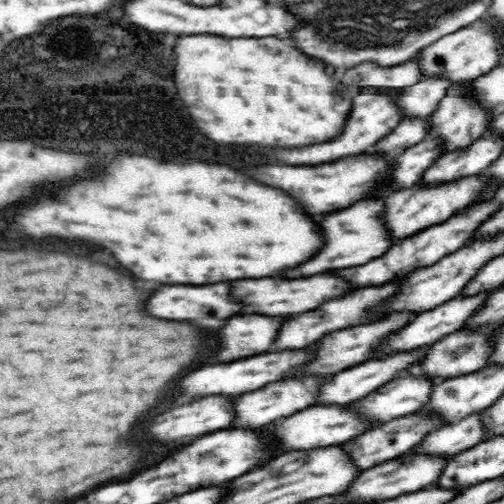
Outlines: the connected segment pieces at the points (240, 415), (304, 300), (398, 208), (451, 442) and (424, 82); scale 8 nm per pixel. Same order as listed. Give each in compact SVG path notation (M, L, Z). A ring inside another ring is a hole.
M316 375L302 376L302 378L290 378L271 382L258 390L234 396L233 412L235 412L235 417L229 428L264 427L268 423L280 421L283 418L288 418L288 416L299 410L314 406L317 403L315 398L319 386L329 378L330 376Z
M318 274L312 278L298 278L298 280L284 280L284 278L246 278L246 280L234 280L230 282L230 298L244 306L242 314L264 314L264 316L290 316L300 314L312 308L318 308L320 302L340 298L344 294L344 288L350 292L352 288L344 284L344 280L330 276L330 274Z
M481 173L476 176L460 178L454 182L444 182L442 186L425 186L418 182L408 190L402 189L400 192L393 192L384 198L384 214L382 214L382 220L390 234L390 240L408 238L428 226L448 220L456 210L468 206L474 200L474 196L478 196L488 185L491 185L491 180Z
M474 412L460 422L451 425L444 425L434 432L429 432L422 442L418 443L411 454L431 454L432 456L448 456L460 454L480 442L488 440L483 431L483 424L479 414Z
M437 76L422 78L416 84L399 90L395 105L406 118L427 118L447 94L452 82Z

